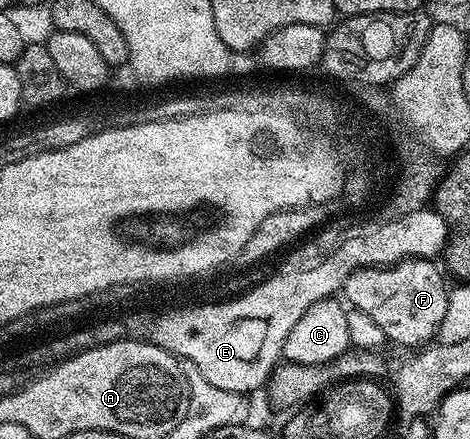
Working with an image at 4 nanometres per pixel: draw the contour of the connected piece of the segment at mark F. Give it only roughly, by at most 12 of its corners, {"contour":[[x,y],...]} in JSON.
{"contour":[[435,260],[355,269],[343,300],[389,342],[427,346],[450,292]]}

